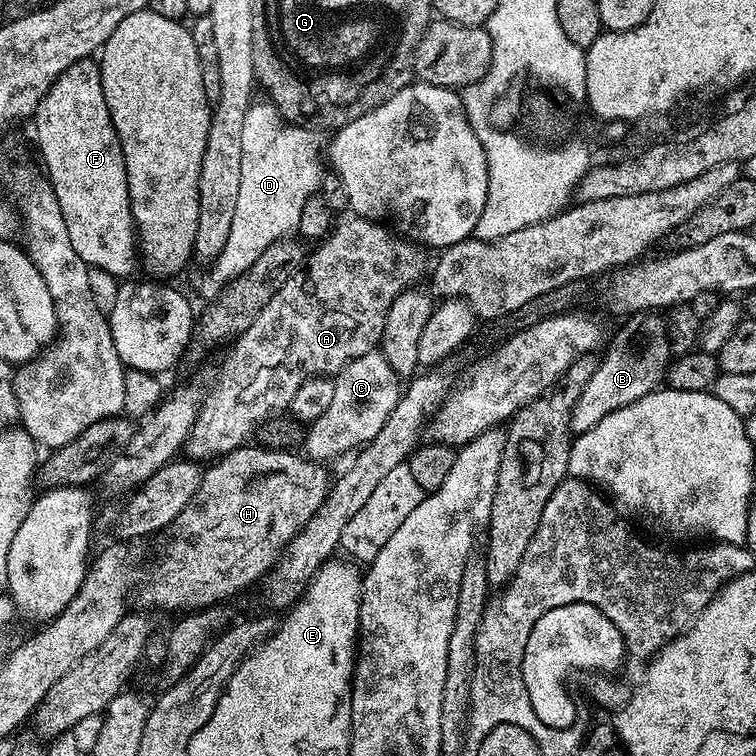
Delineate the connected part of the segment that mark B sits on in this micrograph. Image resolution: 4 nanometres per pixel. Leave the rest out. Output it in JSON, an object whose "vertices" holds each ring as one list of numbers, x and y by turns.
{"vertices":[[648,314,640,321,640,336,648,339,636,353,631,351,633,341,616,336,607,345,608,350,597,363,590,381,583,387,572,407,571,431,579,434,596,426,606,415,614,410,636,402,646,394,657,391,665,383,668,366,673,359,672,347,668,341,668,326,660,314]]}

